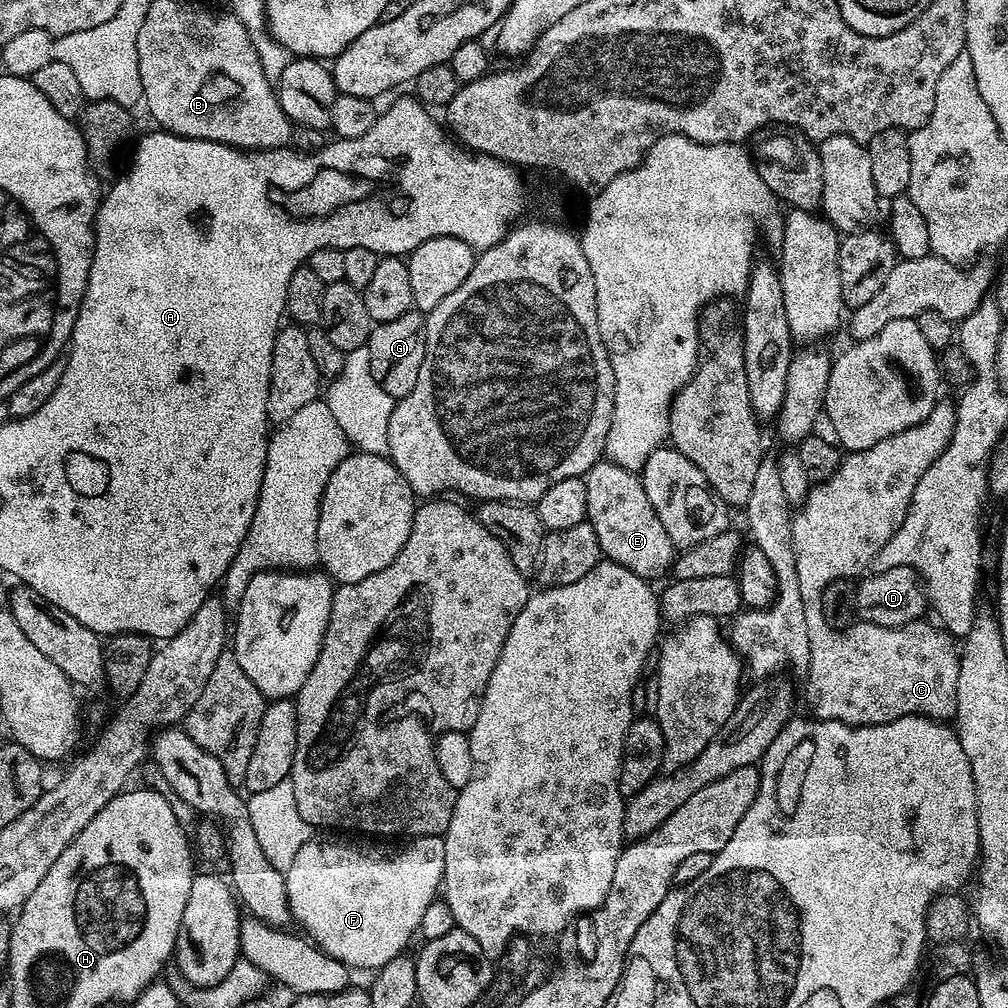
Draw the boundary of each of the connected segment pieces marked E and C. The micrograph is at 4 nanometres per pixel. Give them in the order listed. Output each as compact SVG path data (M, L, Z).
M601 458L597 460L591 470L583 477L586 486L586 510L588 511L587 523L594 526L594 534L600 536L600 551L607 559L615 564L626 566L638 578L649 582L656 582L659 576L664 576L673 571L674 561L678 549L670 542L670 534L662 527L654 506L650 506L650 498L646 498L643 479L630 470L622 470L613 460Z
M810 612L808 614L810 658L806 675L808 675L808 704L812 707L811 715L817 720L837 720L843 724L857 726L885 724L903 716L926 716L929 720L951 721L956 715L960 665L958 652L955 647L952 649L953 641L947 631L941 630L935 623L934 625L924 623L923 619L918 619L897 628L887 628L877 624L856 622L843 630L837 630L826 622L824 614Z

